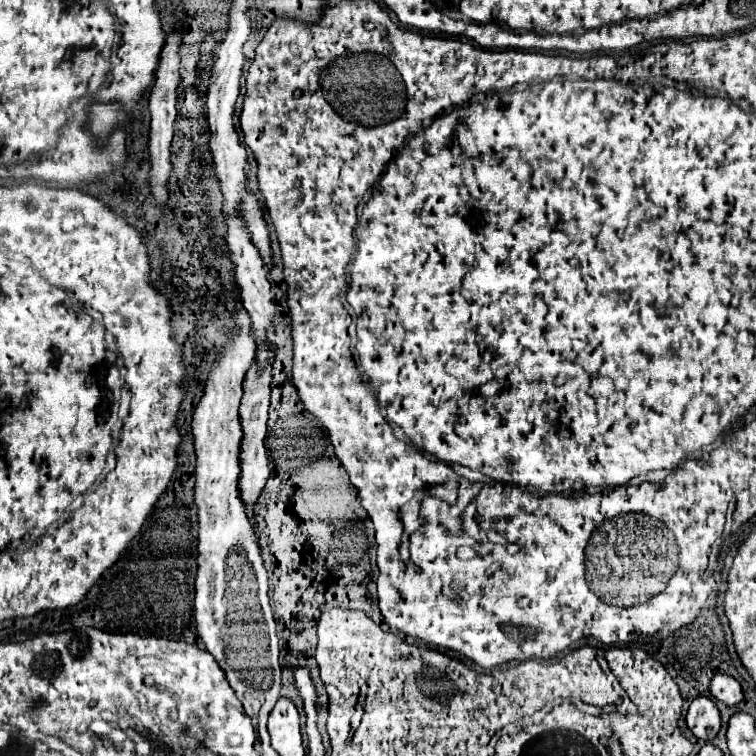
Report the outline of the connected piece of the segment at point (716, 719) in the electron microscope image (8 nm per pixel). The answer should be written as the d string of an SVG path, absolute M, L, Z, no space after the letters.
M706 696L692 700L686 714L686 726L696 738L712 740L720 730L720 712L716 704Z

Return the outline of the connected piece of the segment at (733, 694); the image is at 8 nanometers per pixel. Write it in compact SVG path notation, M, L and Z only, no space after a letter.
M716 674L710 680L710 694L716 700L724 702L726 706L736 706L742 700L740 684L732 676L726 676L726 674Z

